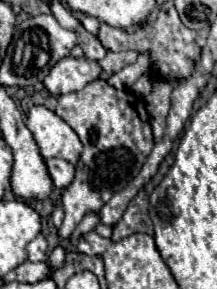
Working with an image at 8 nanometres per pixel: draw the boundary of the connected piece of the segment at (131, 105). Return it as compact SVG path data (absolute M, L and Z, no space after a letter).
M102 78L86 84L78 92L60 96L54 112L80 136L84 144L84 152L76 164L76 176L64 188L62 196L66 216L60 226L60 238L70 238L72 230L88 212L98 212L100 206L112 198L112 194L136 178L154 148L154 136L144 104L134 98L134 94L120 98L116 88Z

